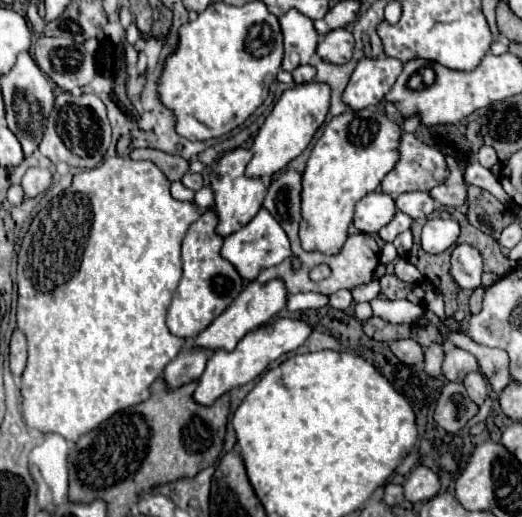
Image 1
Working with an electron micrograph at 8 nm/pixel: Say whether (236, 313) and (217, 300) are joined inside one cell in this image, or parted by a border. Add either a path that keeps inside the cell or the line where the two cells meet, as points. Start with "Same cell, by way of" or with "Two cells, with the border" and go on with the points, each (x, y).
Two cells, with the border (192, 341), (194, 337), (203, 332), (217, 316), (220, 316), (237, 299), (237, 296), (246, 288), (247, 282)

